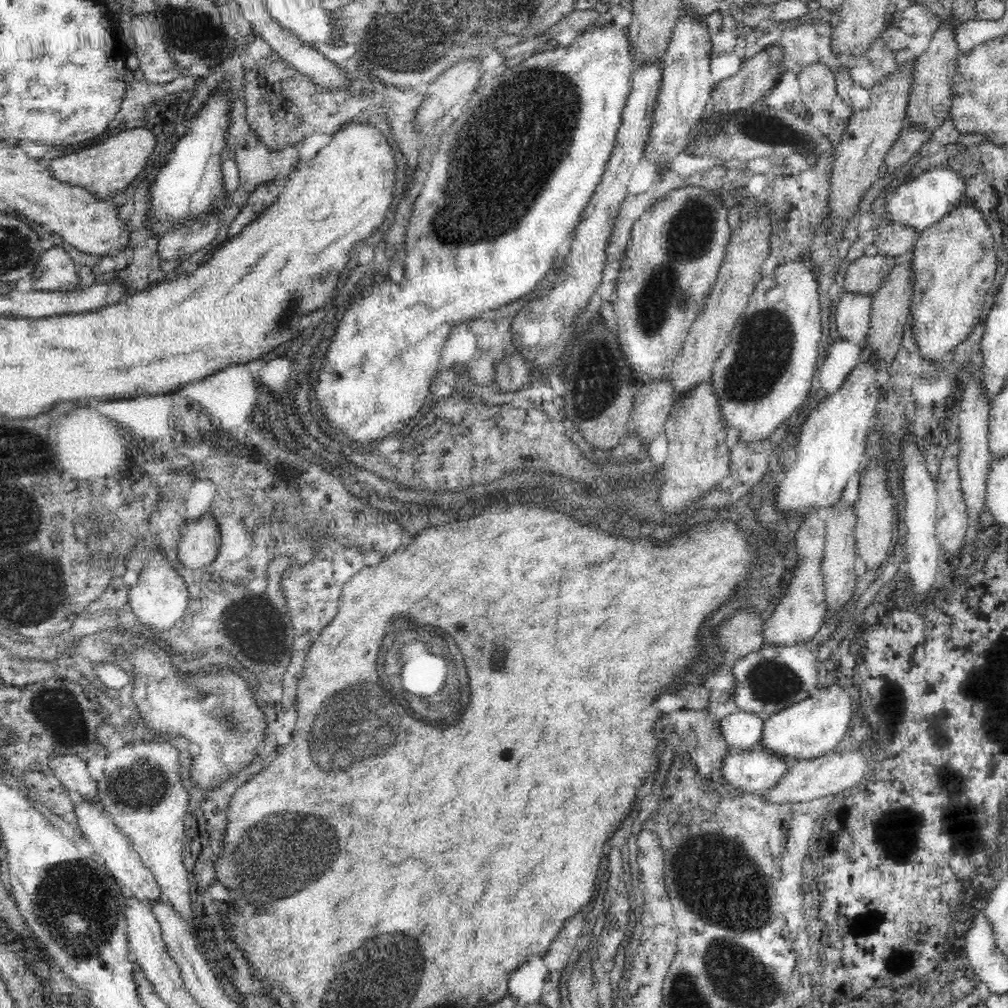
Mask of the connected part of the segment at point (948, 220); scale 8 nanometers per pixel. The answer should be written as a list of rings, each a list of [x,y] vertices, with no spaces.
[[[962,196],[938,222],[919,234],[913,250],[915,289],[910,321],[927,358],[948,354],[970,334],[982,314],[982,302],[996,274],[990,230],[983,211]]]

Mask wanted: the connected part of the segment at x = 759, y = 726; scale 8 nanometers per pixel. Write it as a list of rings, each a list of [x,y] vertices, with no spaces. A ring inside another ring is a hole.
[[[734,711],[724,718],[723,733],[732,751],[761,747],[765,717],[750,712]]]

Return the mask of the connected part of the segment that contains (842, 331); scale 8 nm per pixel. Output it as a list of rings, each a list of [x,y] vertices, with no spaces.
[[[845,293],[837,304],[834,318],[836,318],[836,332],[842,336],[841,340],[848,340],[858,345],[865,342],[871,327],[871,299],[870,295],[854,296]]]

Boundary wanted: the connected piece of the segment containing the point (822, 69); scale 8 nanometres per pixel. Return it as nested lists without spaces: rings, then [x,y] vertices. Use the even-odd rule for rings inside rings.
[[[810,62],[797,73],[801,97],[809,113],[830,112],[837,90],[836,75],[825,62]]]

